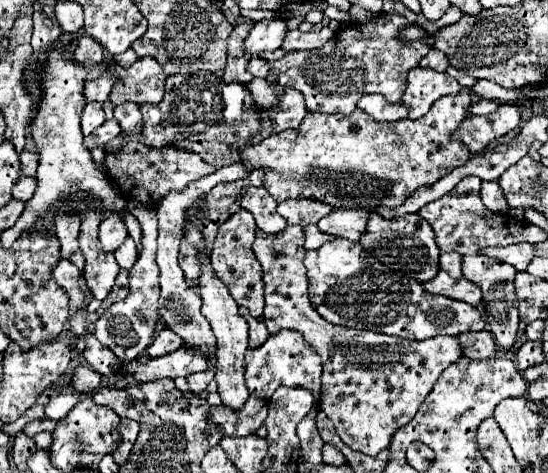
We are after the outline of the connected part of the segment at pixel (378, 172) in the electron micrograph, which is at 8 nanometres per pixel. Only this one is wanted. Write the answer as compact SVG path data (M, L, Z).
M464 87L458 95L446 95L434 101L426 117L420 117L416 121L402 119L392 123L378 123L362 113L362 109L356 109L350 115L342 117L308 113L298 129L274 133L258 145L242 149L242 163L248 169L268 167L264 187L276 201L306 197L324 201L334 209L376 209L380 205L394 209L398 205L404 205L404 201L414 191L434 185L440 177L450 173L450 169L464 165L470 159L470 151L460 141L450 141L450 131L454 131L468 115L470 103L470 89Z

